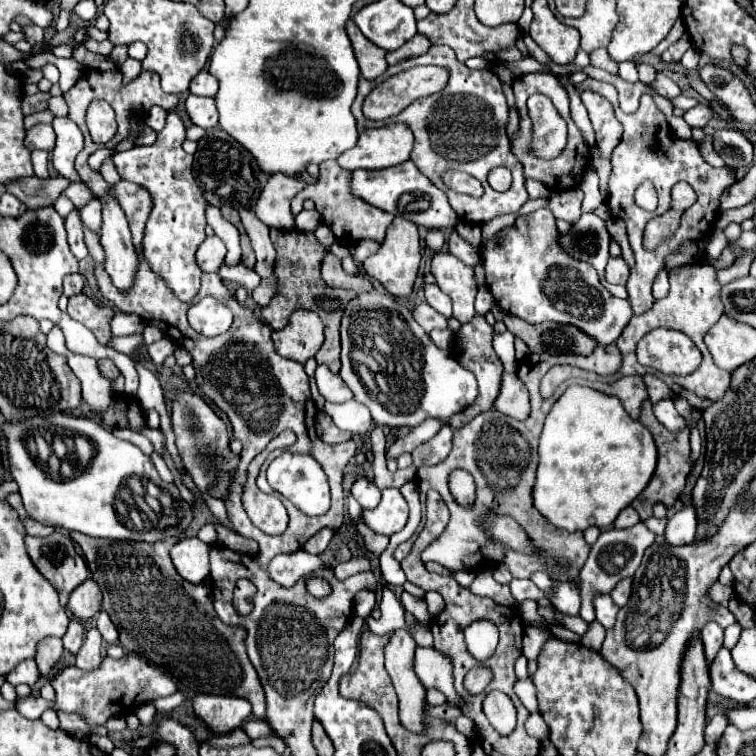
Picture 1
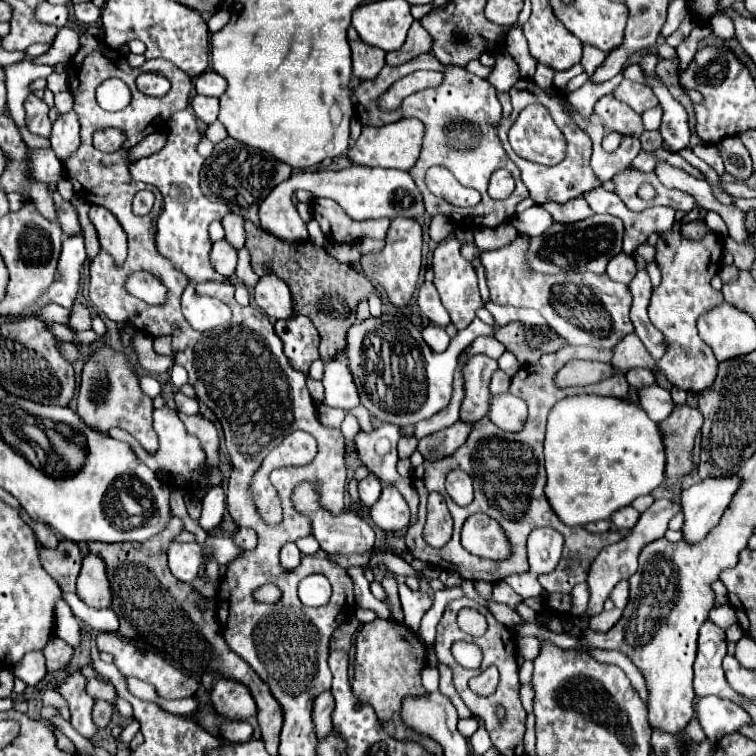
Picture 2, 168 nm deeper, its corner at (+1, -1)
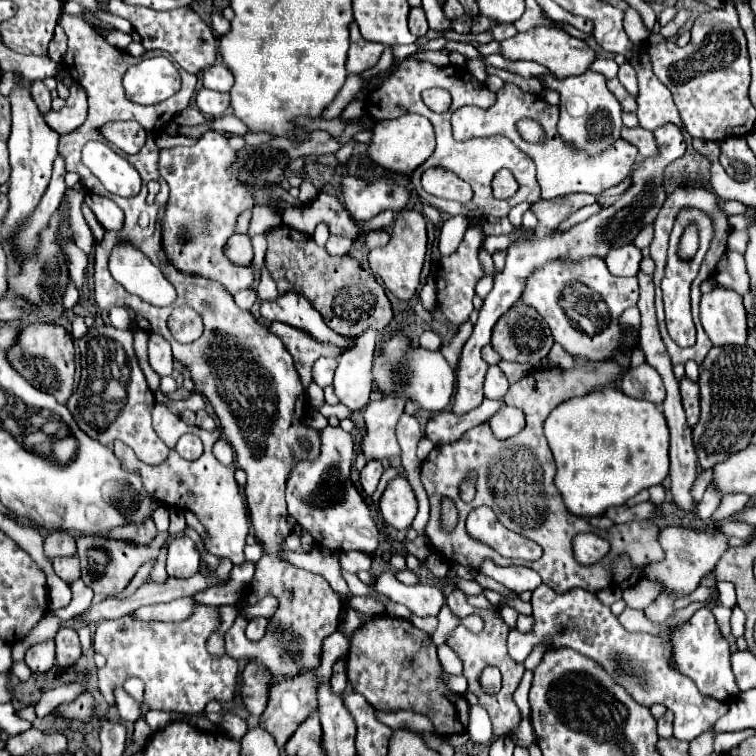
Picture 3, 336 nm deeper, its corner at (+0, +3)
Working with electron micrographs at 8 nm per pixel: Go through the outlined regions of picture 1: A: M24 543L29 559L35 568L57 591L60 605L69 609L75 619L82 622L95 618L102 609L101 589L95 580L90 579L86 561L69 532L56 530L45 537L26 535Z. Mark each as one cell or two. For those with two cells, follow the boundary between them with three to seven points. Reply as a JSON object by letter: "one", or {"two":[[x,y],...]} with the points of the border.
{"A":{"two":[[89,579],[85,579],[69,595],[66,606]]}}

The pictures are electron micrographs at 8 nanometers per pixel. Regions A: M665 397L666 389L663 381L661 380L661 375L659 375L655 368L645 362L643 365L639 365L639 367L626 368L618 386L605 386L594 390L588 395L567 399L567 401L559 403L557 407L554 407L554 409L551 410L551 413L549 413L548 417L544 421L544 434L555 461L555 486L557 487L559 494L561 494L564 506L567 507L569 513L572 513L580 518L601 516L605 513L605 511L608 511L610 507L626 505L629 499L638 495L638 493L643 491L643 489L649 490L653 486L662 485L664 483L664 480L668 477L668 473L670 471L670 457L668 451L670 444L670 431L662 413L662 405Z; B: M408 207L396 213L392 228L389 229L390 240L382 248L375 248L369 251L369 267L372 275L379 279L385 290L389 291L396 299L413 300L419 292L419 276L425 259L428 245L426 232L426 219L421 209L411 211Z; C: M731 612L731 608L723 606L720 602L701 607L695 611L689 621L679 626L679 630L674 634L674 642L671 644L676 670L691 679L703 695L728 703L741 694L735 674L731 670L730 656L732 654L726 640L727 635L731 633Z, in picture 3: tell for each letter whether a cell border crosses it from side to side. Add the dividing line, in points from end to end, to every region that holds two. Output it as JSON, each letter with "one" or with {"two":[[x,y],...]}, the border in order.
{"A":{"two":[[617,386],[632,397],[653,402],[661,410]]},"B":"one","C":{"two":[[710,605],[711,613],[725,638]]}}

